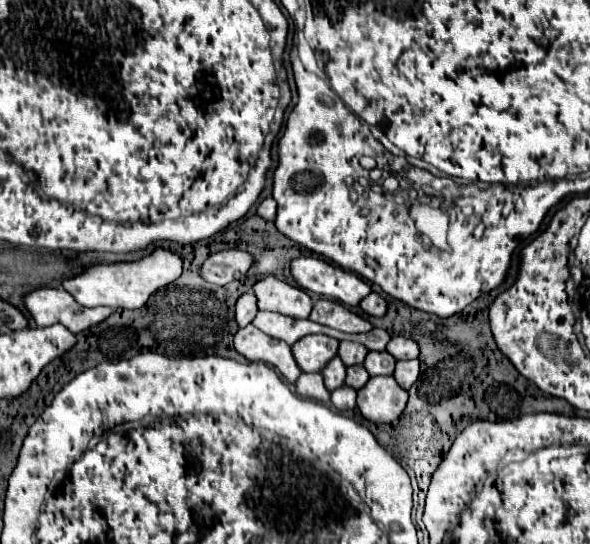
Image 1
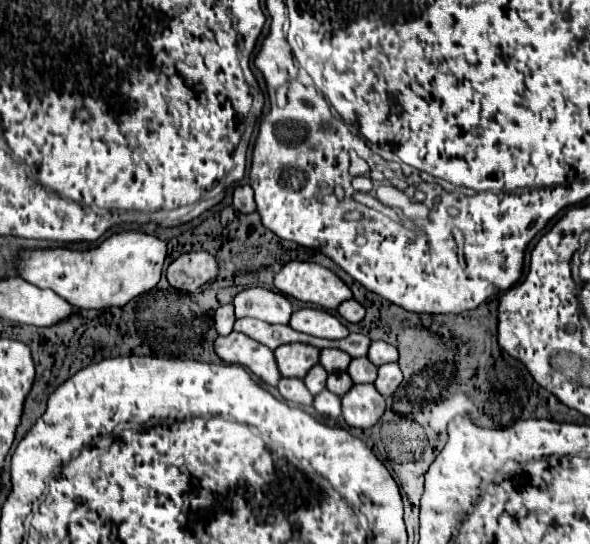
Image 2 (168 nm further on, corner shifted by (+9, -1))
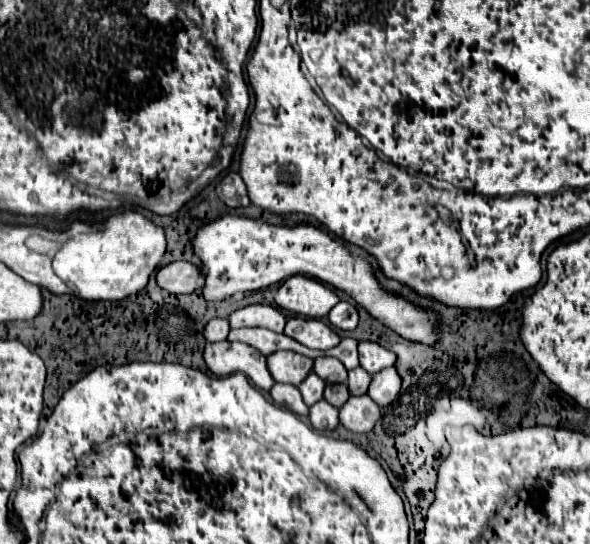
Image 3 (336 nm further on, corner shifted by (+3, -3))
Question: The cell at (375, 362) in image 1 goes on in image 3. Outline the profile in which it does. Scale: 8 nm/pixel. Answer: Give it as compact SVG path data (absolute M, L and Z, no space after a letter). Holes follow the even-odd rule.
M362 368L350 370L348 372L348 392L350 392L350 396L366 394L366 390L370 386L370 380L372 380L372 376L368 372L364 372Z

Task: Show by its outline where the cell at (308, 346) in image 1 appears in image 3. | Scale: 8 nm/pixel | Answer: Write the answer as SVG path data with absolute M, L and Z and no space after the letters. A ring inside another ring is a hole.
M274 352L266 356L266 364L276 382L298 386L310 374L314 360L296 352Z

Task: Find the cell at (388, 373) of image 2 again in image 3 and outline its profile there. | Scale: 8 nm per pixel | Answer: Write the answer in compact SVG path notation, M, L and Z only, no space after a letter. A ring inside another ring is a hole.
M386 368L378 374L372 376L372 382L368 386L368 396L378 404L378 406L388 406L390 402L394 402L394 398L400 392L400 376L394 368Z

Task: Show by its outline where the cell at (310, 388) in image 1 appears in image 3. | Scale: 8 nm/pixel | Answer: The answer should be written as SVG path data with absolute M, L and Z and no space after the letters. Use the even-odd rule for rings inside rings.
M274 384L270 388L270 396L276 404L292 410L296 416L300 416L300 418L308 416L308 406L304 404L296 386L292 386L292 384Z

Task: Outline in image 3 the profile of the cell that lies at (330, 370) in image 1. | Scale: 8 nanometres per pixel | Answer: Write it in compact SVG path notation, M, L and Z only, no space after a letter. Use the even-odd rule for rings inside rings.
M310 372L308 378L298 386L298 390L300 390L304 402L306 402L308 406L312 406L312 404L316 404L318 400L322 400L324 386L326 386L326 384L324 384L324 382L314 374L314 372Z

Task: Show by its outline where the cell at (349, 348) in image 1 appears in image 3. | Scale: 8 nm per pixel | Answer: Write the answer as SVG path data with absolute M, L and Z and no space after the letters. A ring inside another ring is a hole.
M316 358L314 368L312 368L326 384L344 384L346 382L346 368L342 366L340 360L336 358Z

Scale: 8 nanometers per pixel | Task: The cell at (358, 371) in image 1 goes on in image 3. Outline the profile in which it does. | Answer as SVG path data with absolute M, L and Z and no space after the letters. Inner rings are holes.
M328 384L324 390L324 400L328 400L332 406L340 408L348 400L348 388L344 384Z

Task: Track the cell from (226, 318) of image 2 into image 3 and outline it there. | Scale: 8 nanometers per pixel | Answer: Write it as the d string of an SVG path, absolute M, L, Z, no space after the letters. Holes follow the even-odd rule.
M214 318L206 324L204 328L204 338L206 342L220 342L228 336L228 320L226 318Z

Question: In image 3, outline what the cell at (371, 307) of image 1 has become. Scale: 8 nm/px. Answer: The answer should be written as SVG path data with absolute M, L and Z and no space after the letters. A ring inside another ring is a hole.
M338 302L328 312L328 322L340 330L354 330L358 324L358 312L350 302Z

